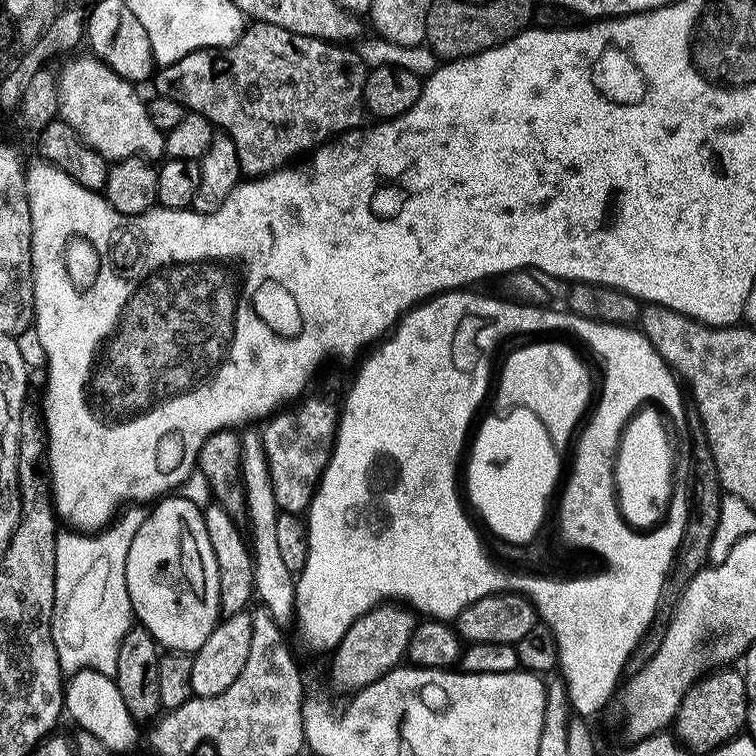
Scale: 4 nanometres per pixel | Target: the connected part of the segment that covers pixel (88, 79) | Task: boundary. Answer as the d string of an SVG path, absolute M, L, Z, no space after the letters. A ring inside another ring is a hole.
M95 55L69 59L64 73L59 73L60 114L62 119L98 154L110 162L139 156L153 162L165 159L165 133L150 122L145 97L140 97L137 85L122 79Z

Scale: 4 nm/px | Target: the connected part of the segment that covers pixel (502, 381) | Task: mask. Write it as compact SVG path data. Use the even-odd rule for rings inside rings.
M538 328L532 338L522 338L524 352L514 360L506 360L500 368L498 382L494 386L494 407L499 404L544 404L544 400L548 400L548 404L584 404L591 409L598 380L594 370L584 370L580 365L584 356L576 354L570 334L572 332L568 328L548 328L548 332Z

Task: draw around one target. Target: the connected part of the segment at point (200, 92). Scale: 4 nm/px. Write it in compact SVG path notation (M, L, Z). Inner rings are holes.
M253 23L240 37L240 41L232 44L229 48L207 48L198 50L178 62L161 67L154 77L154 90L156 96L165 96L174 102L178 102L187 108L189 113L197 116L205 116L211 124L216 125L217 129L229 140L234 142L238 150L238 160L240 162L241 173L248 178L259 178L270 176L273 172L281 172L282 169L295 165L299 156L307 157L309 154L327 144L329 140L335 140L337 136L344 136L348 132L355 132L365 127L369 119L368 107L364 101L366 94L366 84L368 82L369 69L362 62L359 51L350 50L351 47L341 46L339 43L328 43L318 38L300 36L278 26Z

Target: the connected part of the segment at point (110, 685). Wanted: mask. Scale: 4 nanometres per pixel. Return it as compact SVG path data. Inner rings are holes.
M94 671L75 673L66 684L64 707L77 729L94 734L113 754L130 751L140 740L138 722L126 710L126 698L122 698L122 690L118 690L113 677Z

